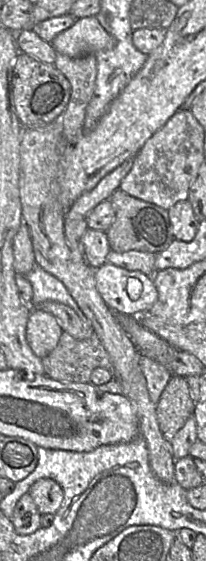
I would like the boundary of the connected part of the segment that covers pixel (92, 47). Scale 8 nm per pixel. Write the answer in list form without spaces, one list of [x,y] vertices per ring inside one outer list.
[[[90,16],[77,19],[51,43],[58,54],[76,58],[111,49],[116,40],[103,28],[96,16]]]

